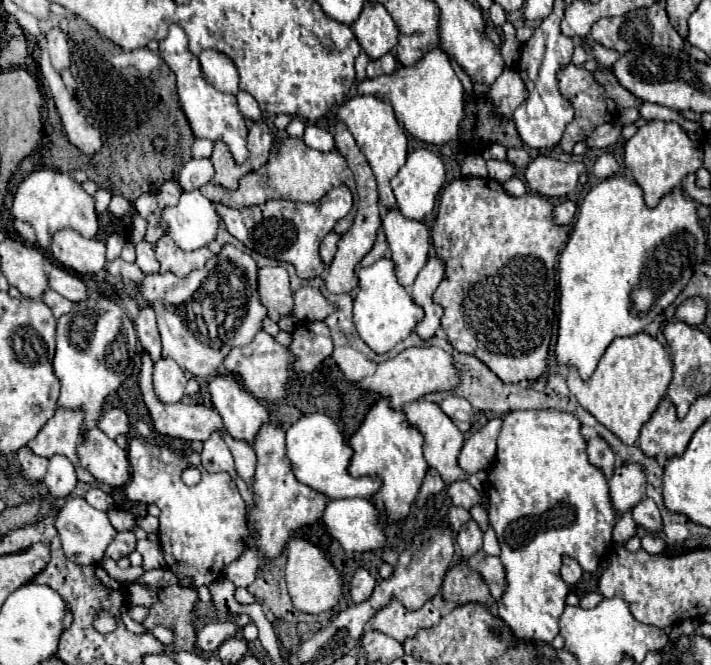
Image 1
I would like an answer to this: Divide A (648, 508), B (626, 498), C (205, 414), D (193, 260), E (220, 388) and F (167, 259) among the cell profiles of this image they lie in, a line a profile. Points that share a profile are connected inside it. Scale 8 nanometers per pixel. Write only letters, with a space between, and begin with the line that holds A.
A
B
C
D F
E

